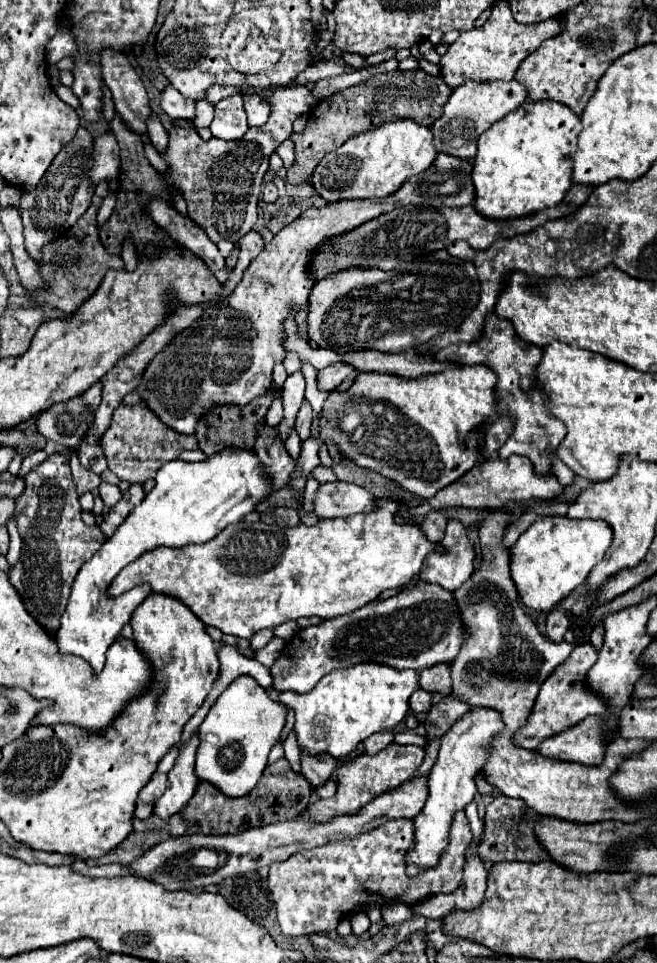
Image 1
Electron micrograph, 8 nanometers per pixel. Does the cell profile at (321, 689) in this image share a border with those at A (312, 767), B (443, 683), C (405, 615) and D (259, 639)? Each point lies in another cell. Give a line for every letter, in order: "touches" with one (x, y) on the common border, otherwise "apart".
A: touches (319, 752)
B: touches (419, 679)
C: touches (351, 666)
D: apart

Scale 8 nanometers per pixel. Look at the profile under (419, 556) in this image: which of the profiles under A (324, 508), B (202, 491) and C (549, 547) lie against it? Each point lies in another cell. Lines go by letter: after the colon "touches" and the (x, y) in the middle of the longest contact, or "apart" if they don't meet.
A: touches (351, 514)
B: touches (156, 547)
C: apart

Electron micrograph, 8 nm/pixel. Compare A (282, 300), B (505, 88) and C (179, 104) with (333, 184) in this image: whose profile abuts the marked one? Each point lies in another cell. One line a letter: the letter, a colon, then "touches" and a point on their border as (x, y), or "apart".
A: touches (387, 194)
B: touches (433, 140)
C: apart

